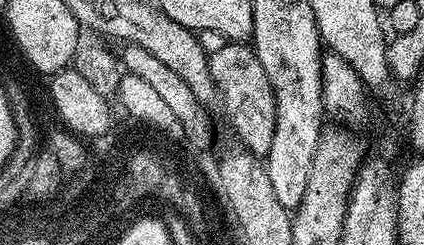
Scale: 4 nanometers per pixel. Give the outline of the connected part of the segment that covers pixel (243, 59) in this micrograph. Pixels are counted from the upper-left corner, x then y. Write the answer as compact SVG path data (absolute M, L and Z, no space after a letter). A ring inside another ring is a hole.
M226 41L217 51L209 54L209 71L211 80L215 80L220 105L225 105L225 114L237 133L237 138L242 147L251 154L264 156L271 148L271 136L275 136L275 96L271 88L271 80L267 80L267 72L263 72L263 64L259 64L257 53L252 45L239 42Z

